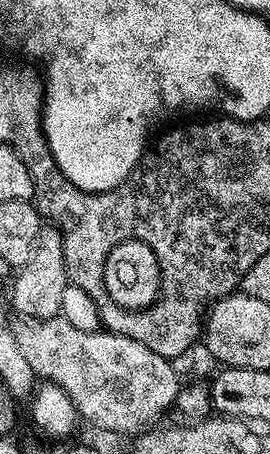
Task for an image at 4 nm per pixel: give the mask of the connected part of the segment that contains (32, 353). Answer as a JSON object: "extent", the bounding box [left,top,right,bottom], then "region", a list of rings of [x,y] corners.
{"extent":[19,315,182,435],"region":[[[60,315],[46,321],[29,319],[24,324],[19,340],[27,363],[38,378],[67,391],[84,424],[86,421],[105,433],[137,435],[176,406],[182,378],[177,378],[176,364],[155,355],[151,347],[108,331],[79,331]]]}

